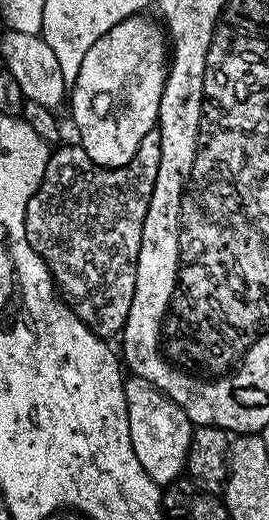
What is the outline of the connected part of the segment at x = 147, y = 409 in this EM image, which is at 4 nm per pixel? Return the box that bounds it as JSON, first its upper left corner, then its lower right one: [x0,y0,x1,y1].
[124,378,195,486]

